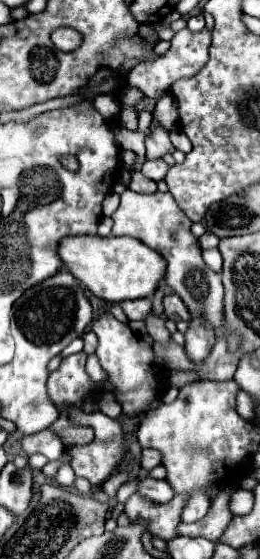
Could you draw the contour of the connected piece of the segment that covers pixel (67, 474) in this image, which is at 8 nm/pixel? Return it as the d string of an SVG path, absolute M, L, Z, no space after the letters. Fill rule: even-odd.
M62 463L60 467L58 467L58 473L56 473L56 481L60 481L60 485L64 485L64 487L72 487L72 483L74 483L74 471L72 471L72 467L70 467L70 463Z

